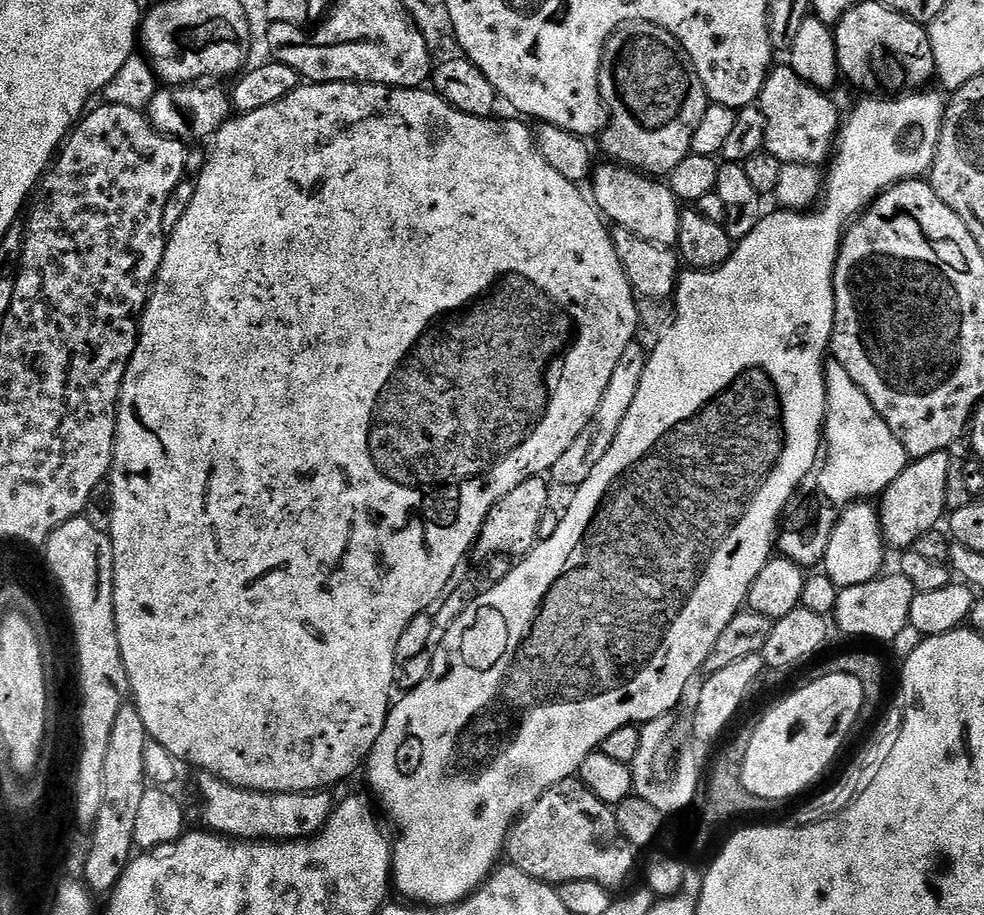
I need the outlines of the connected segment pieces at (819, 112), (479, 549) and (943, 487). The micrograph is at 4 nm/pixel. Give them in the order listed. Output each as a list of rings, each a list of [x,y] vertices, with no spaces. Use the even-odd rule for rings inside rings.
[[[773,67],[758,101],[768,123],[764,143],[766,151],[778,158],[781,164],[823,165],[833,155],[834,141],[842,124],[842,116],[836,113],[836,104],[830,96],[807,84],[792,67]]]
[[[531,476],[522,486],[514,486],[490,510],[490,514],[484,516],[484,525],[476,537],[474,552],[484,559],[484,562],[493,557],[523,558],[536,547],[541,539],[540,519],[548,508],[548,484],[544,476]]]
[[[947,451],[915,457],[908,467],[894,478],[892,485],[879,497],[880,531],[885,541],[899,550],[908,550],[936,523],[943,521],[948,508],[948,479],[953,457]],[[880,503],[880,504],[879,504]]]

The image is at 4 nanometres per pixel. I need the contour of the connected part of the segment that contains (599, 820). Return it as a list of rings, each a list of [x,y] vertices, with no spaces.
[[[579,778],[563,780],[546,790],[546,794],[542,794],[542,798],[538,798],[538,802],[534,802],[512,825],[506,845],[506,860],[511,867],[553,886],[565,884],[568,880],[585,880],[598,882],[598,886],[609,890],[617,890],[631,878],[636,868],[636,856],[637,849],[628,844],[618,830],[615,811],[602,803]]]

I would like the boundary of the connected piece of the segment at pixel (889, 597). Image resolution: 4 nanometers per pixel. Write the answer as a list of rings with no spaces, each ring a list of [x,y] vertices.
[[[893,574],[881,575],[870,582],[862,582],[858,586],[841,588],[834,613],[834,624],[848,636],[865,636],[868,640],[885,640],[891,642],[901,634],[912,618],[912,603],[918,595],[914,582],[910,578]]]

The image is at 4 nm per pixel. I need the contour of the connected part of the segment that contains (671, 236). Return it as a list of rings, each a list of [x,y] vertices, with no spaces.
[[[615,162],[604,163],[608,164],[602,165],[601,168],[599,165],[590,180],[595,207],[609,221],[612,219],[613,225],[630,230],[634,236],[641,236],[644,240],[649,240],[651,244],[675,245],[678,240],[678,225],[682,208],[667,183]]]

